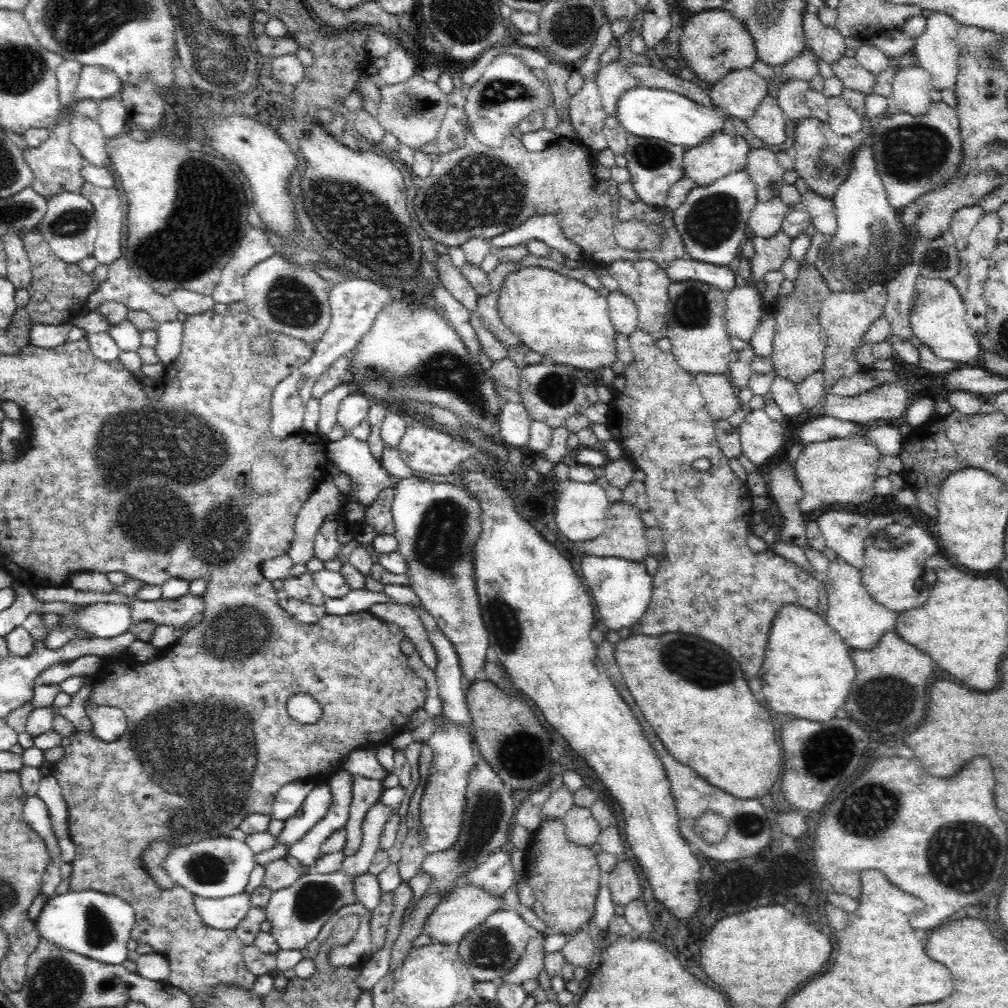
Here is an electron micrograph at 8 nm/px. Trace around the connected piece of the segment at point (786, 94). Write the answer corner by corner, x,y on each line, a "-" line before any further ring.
800,79
788,80
780,84
779,93
775,99
785,116
788,116
791,121
798,122
811,116
811,110
805,101
805,95
810,89
809,82

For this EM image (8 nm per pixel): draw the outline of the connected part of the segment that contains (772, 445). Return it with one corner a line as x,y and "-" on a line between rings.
764,409
753,410
739,424
741,453
755,465
764,464
784,444
784,429

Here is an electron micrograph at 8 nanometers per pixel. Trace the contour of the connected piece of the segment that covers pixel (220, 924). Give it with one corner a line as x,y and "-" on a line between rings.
242,892
222,898
206,898
194,895
194,906
206,926
220,931
235,931
238,923
252,908
250,892

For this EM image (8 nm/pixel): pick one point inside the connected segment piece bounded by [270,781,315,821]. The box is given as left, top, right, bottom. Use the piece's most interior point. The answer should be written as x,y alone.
289,799

